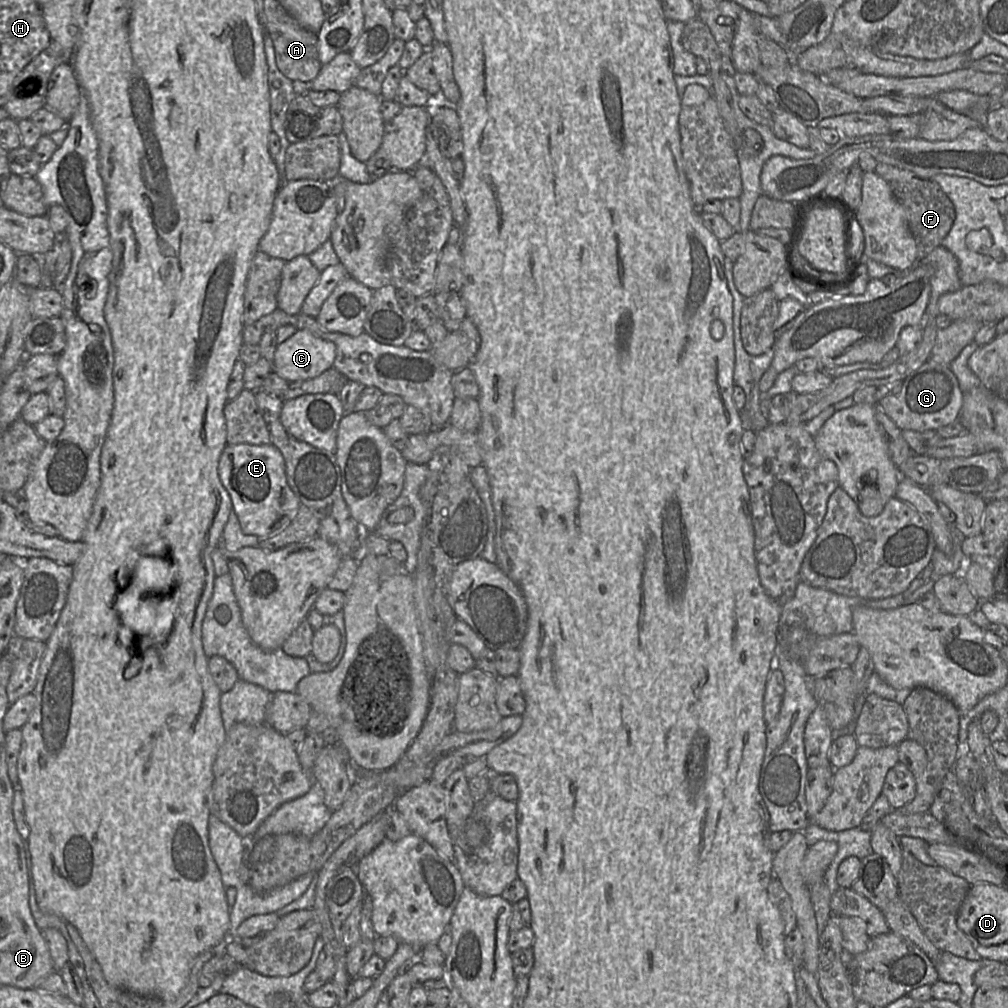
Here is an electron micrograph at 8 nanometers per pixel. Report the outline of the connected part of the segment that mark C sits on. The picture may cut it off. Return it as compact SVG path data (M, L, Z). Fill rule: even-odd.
M297 330L275 350L273 372L287 382L312 379L333 366L334 343Z

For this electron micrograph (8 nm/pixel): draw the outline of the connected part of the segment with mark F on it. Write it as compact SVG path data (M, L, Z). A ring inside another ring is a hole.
M880 162L877 163L875 172L890 185L895 198L903 207L916 242L918 260L922 260L933 249L941 246L954 225L953 201L933 179L920 178L911 171Z

